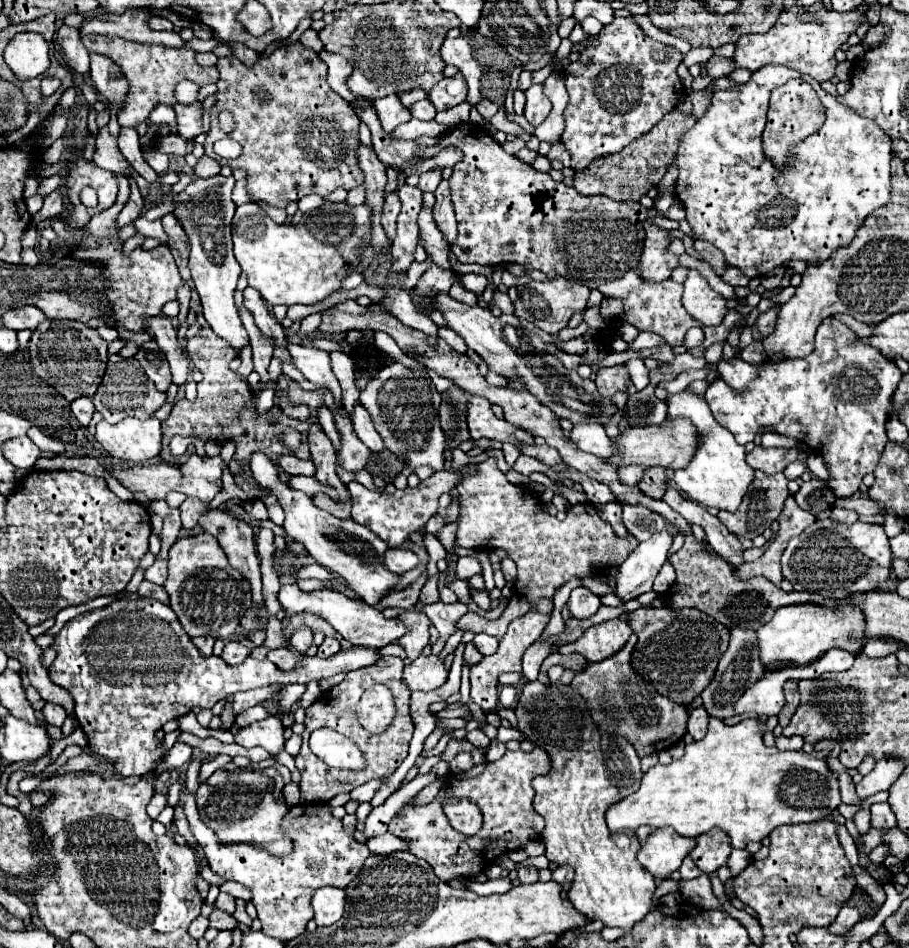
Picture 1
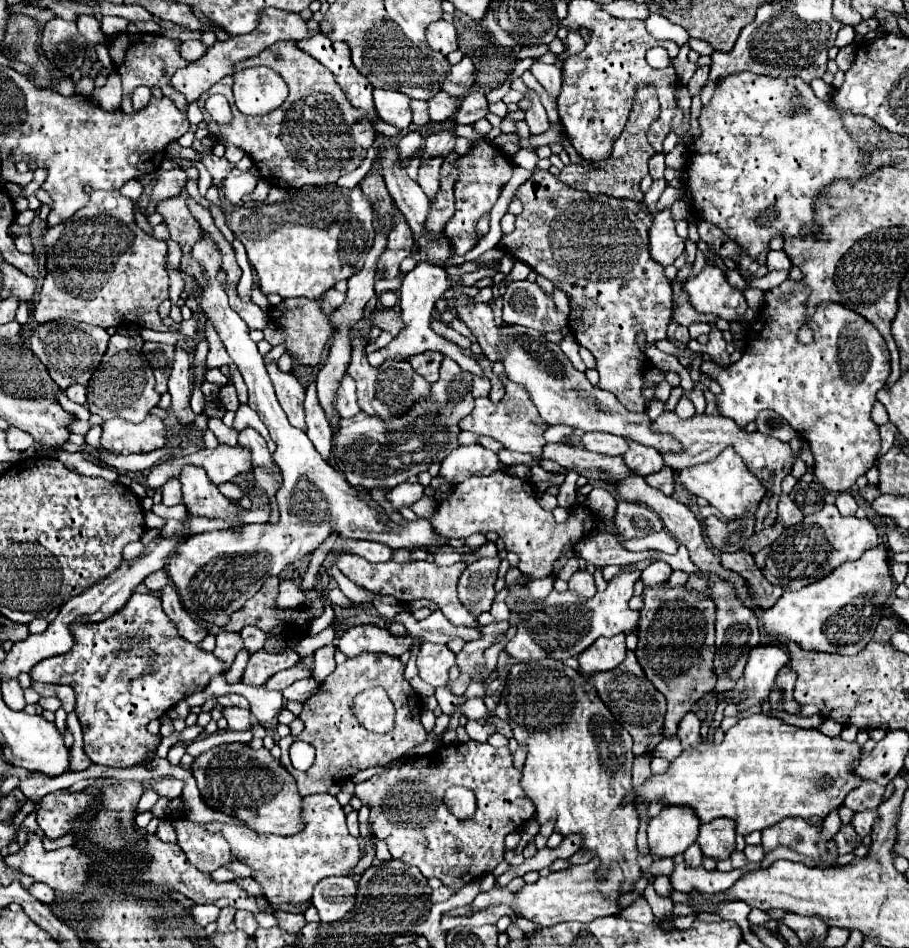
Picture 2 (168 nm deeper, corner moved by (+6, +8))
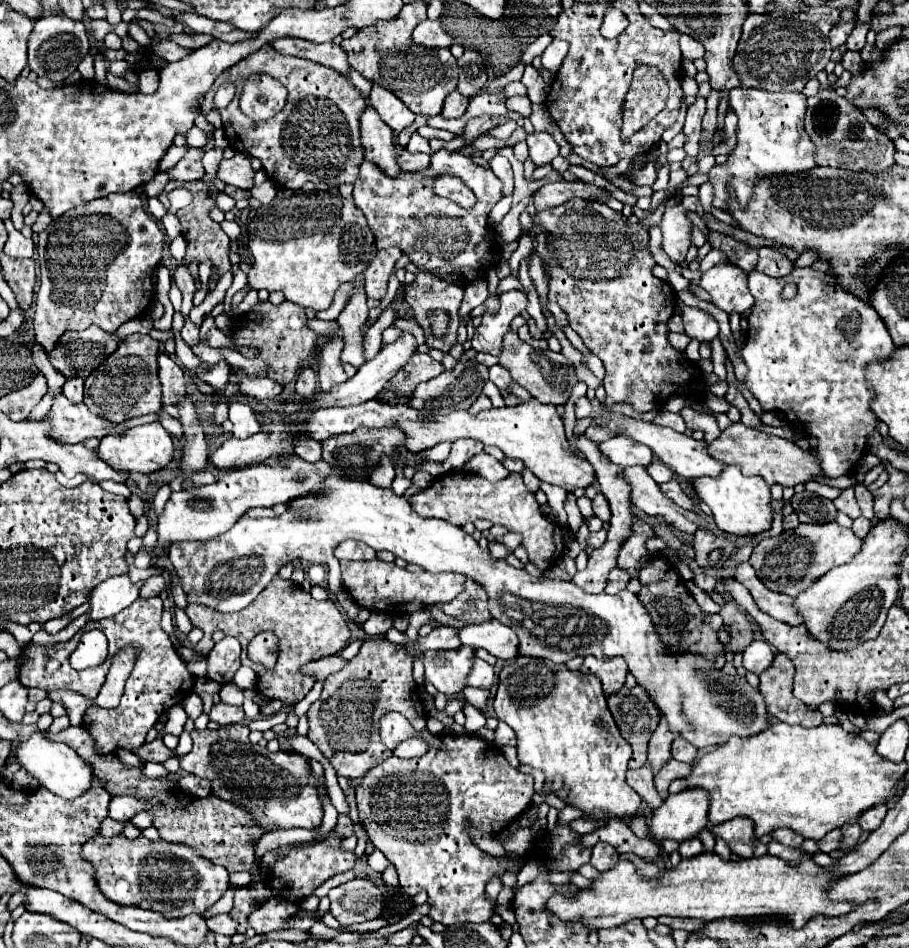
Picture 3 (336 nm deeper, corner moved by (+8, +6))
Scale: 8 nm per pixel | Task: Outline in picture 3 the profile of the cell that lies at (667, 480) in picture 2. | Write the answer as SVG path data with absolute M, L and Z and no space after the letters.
M671 479L669 483L663 483L661 485L661 491L673 501L673 503L677 503L677 505L681 505L683 509L689 509L689 511L693 511L693 501L681 491L681 487L679 487L679 483L675 481L675 479Z

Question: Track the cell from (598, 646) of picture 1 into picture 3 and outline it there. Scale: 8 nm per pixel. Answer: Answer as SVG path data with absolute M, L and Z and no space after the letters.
M585 657L579 671L597 675L603 683L603 693L613 695L613 693L619 693L619 689L625 685L627 663L621 657L619 659L609 659L609 661L599 661L595 657Z

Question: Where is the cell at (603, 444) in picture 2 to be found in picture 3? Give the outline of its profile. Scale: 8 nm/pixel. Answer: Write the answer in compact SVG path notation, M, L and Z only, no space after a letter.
M613 437L605 443L599 445L599 449L617 465L621 467L631 467L631 465L641 465L647 467L653 459L653 453L647 445L641 445L633 441L631 437Z

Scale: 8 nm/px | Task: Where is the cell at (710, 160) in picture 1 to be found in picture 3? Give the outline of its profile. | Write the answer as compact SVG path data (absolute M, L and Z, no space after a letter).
M737 87L729 93L729 105L739 117L737 147L729 153L725 165L715 165L709 173L709 181L715 187L713 205L723 211L731 199L727 185L733 187L735 199L741 205L747 205L757 177L771 173L799 173L815 167L815 147L807 133L803 133L803 113L807 111L807 97L803 93L769 93Z

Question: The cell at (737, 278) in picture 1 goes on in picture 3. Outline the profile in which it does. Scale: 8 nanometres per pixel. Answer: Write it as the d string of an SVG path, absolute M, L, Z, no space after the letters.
M759 249L759 265L757 271L767 273L771 277L785 277L795 269L795 261L787 259L785 253L777 251L777 249Z

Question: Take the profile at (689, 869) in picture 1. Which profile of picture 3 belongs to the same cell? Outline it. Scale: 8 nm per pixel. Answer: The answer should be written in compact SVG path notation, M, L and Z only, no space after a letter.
M693 837L693 839L687 839L687 841L683 841L683 843L679 845L679 853L681 853L683 859L695 857L695 855L703 853L703 845L701 845L701 841L699 841L697 837Z

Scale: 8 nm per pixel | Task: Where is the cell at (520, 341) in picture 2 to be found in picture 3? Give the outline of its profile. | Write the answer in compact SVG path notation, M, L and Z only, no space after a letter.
M601 411L601 417L605 421L603 427L607 429L615 429L625 437L633 437L635 441L651 447L651 451L659 457L659 461L663 461L667 467L671 467L677 475L685 477L685 479L693 479L693 477L719 477L725 469L725 465L721 461L715 461L709 453L707 453L707 445L703 441L695 441L693 437L687 437L683 433L677 433L669 427L657 427L655 423L647 423L647 421L637 421L637 419L629 419L621 413L613 413L613 411Z

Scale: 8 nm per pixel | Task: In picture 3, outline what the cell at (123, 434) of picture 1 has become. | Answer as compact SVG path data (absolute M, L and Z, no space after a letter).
M149 423L149 425L141 425L141 427L129 429L129 433L123 435L123 437L103 437L97 453L115 471L155 473L159 469L169 467L169 463L173 459L173 439L161 427L161 423Z

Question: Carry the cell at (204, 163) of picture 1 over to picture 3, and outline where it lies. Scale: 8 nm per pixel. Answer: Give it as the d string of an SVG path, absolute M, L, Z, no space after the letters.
M237 153L233 159L223 159L217 177L223 183L229 183L239 189L251 189L253 183L253 167L251 167L251 157L245 153Z

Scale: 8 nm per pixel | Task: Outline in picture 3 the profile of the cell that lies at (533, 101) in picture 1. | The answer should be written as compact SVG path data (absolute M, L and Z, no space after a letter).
M547 133L527 135L527 145L529 145L529 157L537 167L549 165L559 155L559 145Z

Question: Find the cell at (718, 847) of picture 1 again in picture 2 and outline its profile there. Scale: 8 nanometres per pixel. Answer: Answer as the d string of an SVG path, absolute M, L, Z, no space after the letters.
M713 819L699 829L697 843L705 857L721 861L729 859L735 849L735 827L729 819Z

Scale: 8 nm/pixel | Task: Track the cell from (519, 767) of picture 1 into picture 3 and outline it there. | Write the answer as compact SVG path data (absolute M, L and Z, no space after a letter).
M385 713L381 717L381 729L385 743L401 743L409 737L421 737L429 747L419 759L391 757L357 779L357 807L367 835L371 837L373 845L395 865L399 873L399 885L409 895L417 895L423 889L429 893L429 917L433 921L443 925L489 921L495 913L495 907L485 893L485 885L493 875L501 877L503 869L499 867L497 857L491 857L473 845L471 837L467 837L465 821L471 821L473 827L479 827L485 833L501 833L511 821L529 809L531 797L535 793L533 777L521 773L517 767L511 767L499 747L473 733L431 735L427 729L415 731L401 713Z

